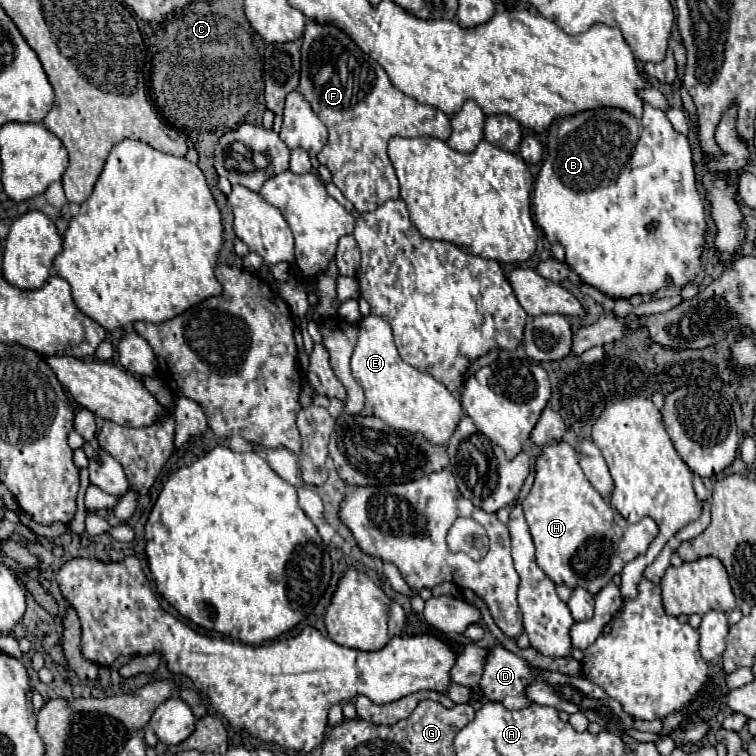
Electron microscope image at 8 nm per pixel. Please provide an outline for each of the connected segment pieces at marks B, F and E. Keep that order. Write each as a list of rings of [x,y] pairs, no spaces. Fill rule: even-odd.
[[[644,103],[642,121],[620,109],[606,107],[556,119],[548,129],[546,155],[534,187],[532,209],[536,223],[542,227],[548,241],[558,241],[564,245],[566,263],[574,267],[580,279],[612,299],[628,299],[638,293],[656,293],[668,285],[668,277],[678,287],[688,285],[700,271],[700,257],[706,243],[704,235],[708,229],[708,211],[696,189],[696,173],[690,167],[694,167],[694,161],[688,139],[670,125],[662,109],[654,109],[648,103]],[[636,143],[646,145],[654,159],[646,167],[630,169],[628,161]],[[650,221],[660,223],[654,233],[646,229]]]
[[[316,21],[306,23],[304,37],[302,37],[302,73],[300,73],[298,93],[312,105],[314,113],[328,129],[328,143],[318,155],[318,161],[332,171],[332,183],[344,193],[346,199],[352,201],[358,213],[374,211],[382,203],[400,197],[400,185],[386,153],[388,141],[394,135],[398,137],[430,135],[448,141],[452,133],[450,117],[444,111],[432,105],[422,105],[416,99],[398,91],[390,83],[384,67],[378,65],[370,55],[366,55],[342,29],[338,29],[332,23],[316,23]]]
[[[368,315],[360,321],[358,327],[360,335],[352,355],[352,373],[362,385],[366,401],[374,409],[374,415],[394,429],[420,433],[430,443],[446,447],[450,435],[454,433],[454,427],[458,425],[458,419],[464,415],[456,395],[452,395],[432,375],[414,369],[398,355],[392,329],[384,319]]]

